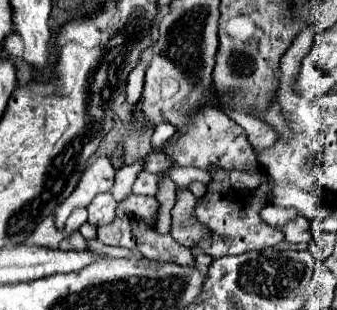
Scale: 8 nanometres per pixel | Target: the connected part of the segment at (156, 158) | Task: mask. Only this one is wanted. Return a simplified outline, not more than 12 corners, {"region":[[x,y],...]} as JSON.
{"region":[[149,153],[143,161],[143,169],[157,173],[169,167],[165,153]]}

